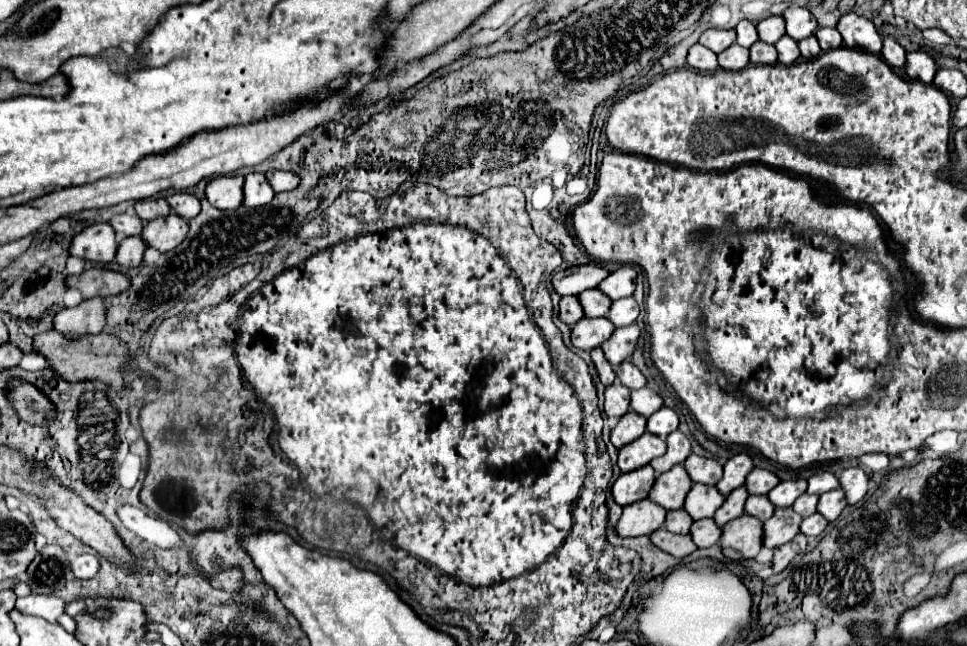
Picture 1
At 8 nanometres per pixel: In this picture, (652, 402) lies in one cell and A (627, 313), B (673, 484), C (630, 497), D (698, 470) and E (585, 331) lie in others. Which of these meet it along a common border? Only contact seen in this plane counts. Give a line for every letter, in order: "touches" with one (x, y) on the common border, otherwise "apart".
A: apart
B: apart
C: apart
D: apart
E: apart

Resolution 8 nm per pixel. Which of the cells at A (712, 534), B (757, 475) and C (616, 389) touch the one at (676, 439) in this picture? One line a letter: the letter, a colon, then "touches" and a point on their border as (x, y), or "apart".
A: apart
B: apart
C: apart

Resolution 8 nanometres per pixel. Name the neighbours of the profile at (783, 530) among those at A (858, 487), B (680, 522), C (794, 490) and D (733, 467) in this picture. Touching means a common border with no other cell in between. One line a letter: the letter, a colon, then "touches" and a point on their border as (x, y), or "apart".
A: apart
B: apart
C: touches (783, 507)
D: apart

